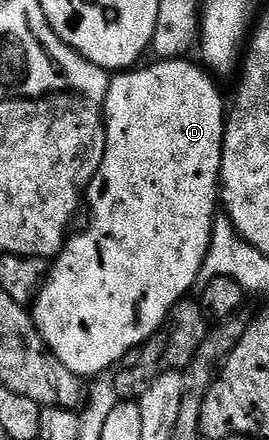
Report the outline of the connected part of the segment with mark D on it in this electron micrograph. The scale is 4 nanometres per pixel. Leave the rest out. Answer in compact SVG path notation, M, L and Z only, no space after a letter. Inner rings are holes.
M161 59L153 62L155 65L143 64L141 67L135 67L129 71L118 71L110 78L110 86L108 87L108 95L104 102L104 128L106 131L106 146L102 152L102 161L98 165L98 172L93 174L89 178L88 188L85 190L84 197L88 202L88 209L90 205L90 229L86 229L83 233L75 232L73 236L67 240L66 244L62 246L61 253L57 257L53 258L52 264L49 266L48 272L32 302L32 318L35 328L38 329L39 336L42 337L42 343L47 349L53 353L56 359L60 359L60 363L64 363L64 367L68 367L68 371L72 371L79 379L97 378L99 375L107 369L107 371L113 370L117 366L118 362L126 356L132 349L137 349L138 346L150 338L153 333L166 321L166 316L170 314L170 309L173 305L177 305L179 301L183 300L187 296L186 293L194 285L194 280L199 280L202 264L206 258L206 252L210 246L210 236L212 235L212 227L214 226L214 218L216 216L216 210L220 205L220 182L218 176L220 175L220 163L222 162L222 143L224 137L224 131L226 130L226 118L228 116L228 101L222 98L222 93L218 90L218 85L213 76L201 64L195 63L193 65L190 59L179 59L177 61L163 61Z

